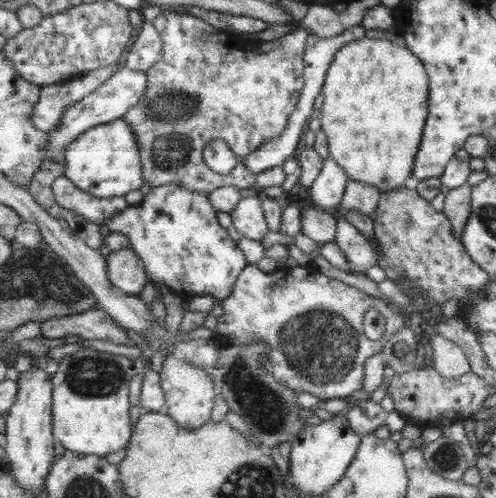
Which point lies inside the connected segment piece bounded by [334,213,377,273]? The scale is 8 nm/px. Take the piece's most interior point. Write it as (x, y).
(361, 256)

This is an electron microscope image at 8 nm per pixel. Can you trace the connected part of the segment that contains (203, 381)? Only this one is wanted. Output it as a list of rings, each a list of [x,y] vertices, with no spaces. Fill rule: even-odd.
[[[172,353],[163,361],[161,385],[167,399],[165,412],[179,423],[179,427],[197,429],[208,422],[216,397],[215,382],[212,381],[210,372],[191,364],[181,354]]]

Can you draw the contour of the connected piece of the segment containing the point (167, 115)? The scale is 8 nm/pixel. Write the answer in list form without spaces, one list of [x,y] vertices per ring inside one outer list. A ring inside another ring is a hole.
[[[169,10],[161,11],[153,23],[163,39],[163,60],[147,70],[149,88],[145,92],[146,96],[123,117],[138,136],[146,183],[151,188],[177,184],[183,189],[201,193],[208,193],[222,186],[245,190],[254,183],[255,176],[242,164],[242,158],[283,133],[303,88],[302,58],[307,32],[298,27],[277,39],[251,40],[227,29],[213,27],[203,16],[196,17],[187,15],[186,12]],[[215,139],[225,142],[238,156],[238,166],[229,174],[213,173],[203,163],[204,145]]]

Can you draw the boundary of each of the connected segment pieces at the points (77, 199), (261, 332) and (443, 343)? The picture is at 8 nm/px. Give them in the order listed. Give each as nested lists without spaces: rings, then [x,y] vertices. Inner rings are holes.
[[[66,176],[54,183],[53,192],[56,201],[62,207],[75,211],[100,225],[129,206],[129,201],[125,199],[125,196],[105,198],[91,195],[77,187],[75,182]]]
[[[299,264],[293,267],[278,266],[269,273],[262,272],[256,265],[247,265],[237,276],[232,292],[221,300],[222,314],[216,318],[214,331],[227,338],[231,345],[241,345],[247,341],[265,341],[269,345],[269,371],[272,378],[291,387],[304,396],[315,395],[321,400],[344,398],[359,390],[363,383],[365,360],[381,347],[389,336],[405,326],[405,317],[393,312],[383,301],[365,295],[355,287],[329,278],[317,272],[309,272]],[[375,308],[385,320],[384,332],[377,340],[369,340],[362,331],[363,314]]]
[[[434,333],[429,338],[431,346],[431,366],[441,379],[451,381],[469,371],[463,350],[450,340]]]

